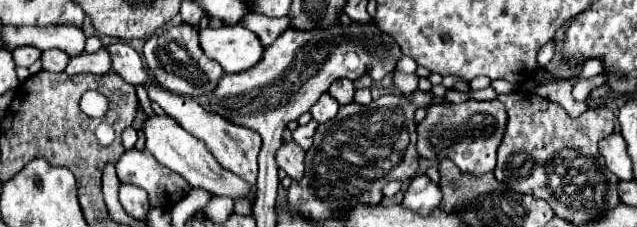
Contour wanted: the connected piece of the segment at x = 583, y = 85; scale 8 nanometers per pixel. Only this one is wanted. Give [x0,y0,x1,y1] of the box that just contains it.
[573,75,603,102]

